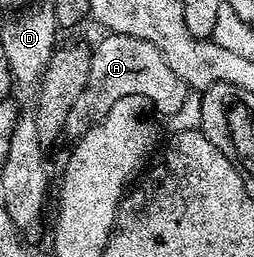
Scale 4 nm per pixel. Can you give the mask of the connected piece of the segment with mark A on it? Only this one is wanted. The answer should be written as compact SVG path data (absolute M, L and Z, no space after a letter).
M103 35L103 40L93 45L90 54L90 69L88 70L88 82L84 94L72 102L72 110L68 110L68 122L65 135L70 138L83 136L88 129L112 110L120 98L129 96L143 96L154 107L155 113L163 117L170 117L184 106L188 98L186 83L172 72L172 66L164 62L160 50L152 46L144 38L132 38L131 36Z

